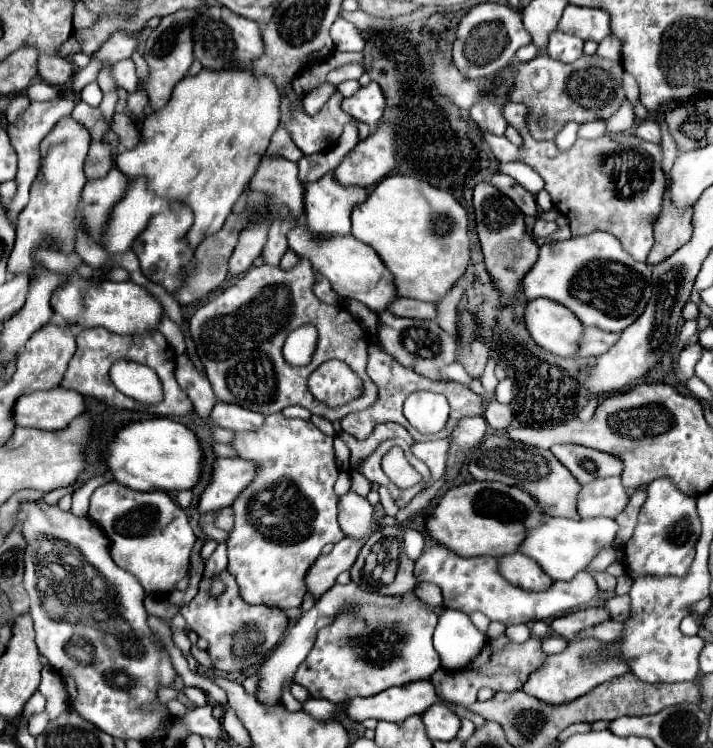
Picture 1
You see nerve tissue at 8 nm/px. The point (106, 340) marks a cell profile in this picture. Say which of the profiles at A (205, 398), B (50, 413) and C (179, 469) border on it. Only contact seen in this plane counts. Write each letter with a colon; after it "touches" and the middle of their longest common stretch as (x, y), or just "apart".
A: touches (181, 387)
B: touches (75, 390)
C: touches (160, 416)

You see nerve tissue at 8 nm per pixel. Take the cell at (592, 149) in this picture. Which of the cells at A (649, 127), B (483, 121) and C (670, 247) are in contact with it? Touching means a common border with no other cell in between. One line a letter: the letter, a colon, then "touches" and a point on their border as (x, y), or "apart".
A: touches (646, 139)
B: touches (503, 115)
C: touches (653, 237)

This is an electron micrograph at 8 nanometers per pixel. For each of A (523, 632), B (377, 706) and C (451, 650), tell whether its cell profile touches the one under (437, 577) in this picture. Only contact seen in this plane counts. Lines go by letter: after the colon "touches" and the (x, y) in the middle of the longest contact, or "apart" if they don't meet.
A: touches (518, 624)
B: apart
C: touches (457, 609)

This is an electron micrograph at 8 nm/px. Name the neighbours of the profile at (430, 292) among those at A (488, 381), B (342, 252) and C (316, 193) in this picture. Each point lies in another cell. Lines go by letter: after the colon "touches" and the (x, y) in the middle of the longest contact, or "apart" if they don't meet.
A: apart
B: touches (382, 261)
C: touches (354, 208)

